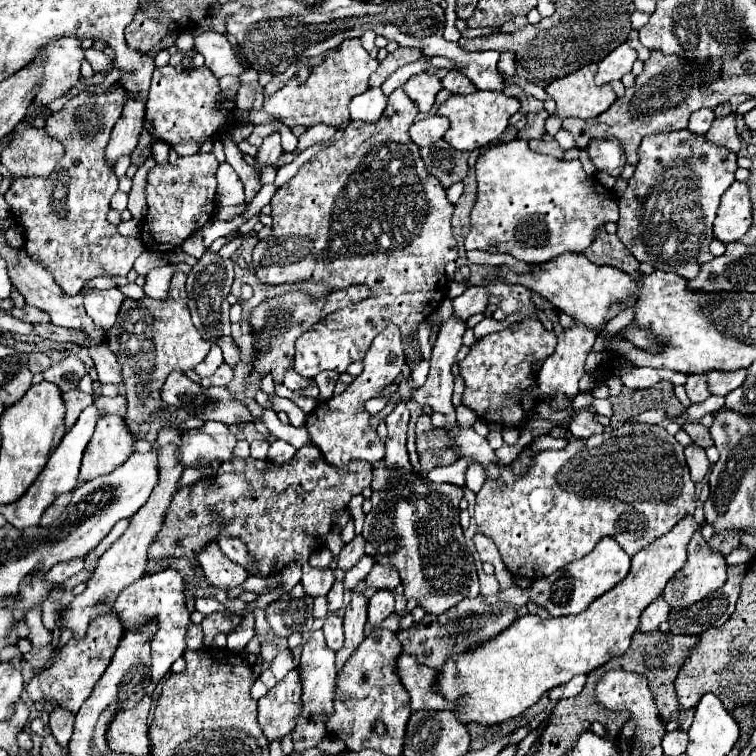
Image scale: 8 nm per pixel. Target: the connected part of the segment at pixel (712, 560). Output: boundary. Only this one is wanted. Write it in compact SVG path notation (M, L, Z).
M697 531L687 547L687 563L683 565L683 569L679 569L667 583L663 597L671 607L689 607L695 605L697 601L705 599L709 593L717 591L725 581L727 581L727 561L721 553L709 549L707 541L703 539L703 535Z

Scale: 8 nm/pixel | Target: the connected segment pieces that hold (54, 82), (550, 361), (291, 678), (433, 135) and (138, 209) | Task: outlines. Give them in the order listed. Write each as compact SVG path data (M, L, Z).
M63 37L47 43L47 61L45 61L45 79L35 97L39 105L49 105L51 101L67 95L81 75L81 63L85 53L79 39Z
M573 323L573 327L563 329L557 351L547 357L537 375L545 401L549 401L549 395L557 389L561 389L569 399L575 399L579 393L579 379L585 373L583 365L593 349L595 337L597 333L593 333L593 329L585 329L585 325Z
M289 671L283 681L279 681L269 693L259 701L259 725L269 741L283 739L289 735L295 727L295 719L301 713L301 685L299 685L299 673Z
M429 115L429 117L415 121L413 127L409 129L409 135L419 147L427 147L439 141L447 129L449 129L449 119L441 115Z
M149 157L141 167L139 171L135 173L133 177L133 189L129 193L129 211L135 219L143 219L145 213L147 213L147 203L145 203L145 179L147 179L147 173L149 169L155 165L155 159Z

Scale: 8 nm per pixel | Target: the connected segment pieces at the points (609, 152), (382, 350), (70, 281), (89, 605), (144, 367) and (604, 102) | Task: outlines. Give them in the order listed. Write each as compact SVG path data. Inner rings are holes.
M593 139L587 145L587 153L597 171L605 171L613 177L619 177L621 169L625 167L625 153L617 139Z
M389 325L373 339L371 347L367 349L363 359L363 373L357 375L339 397L331 397L329 401L317 403L317 407L307 415L305 427L309 431L311 443L321 451L323 459L329 461L329 465L345 467L349 461L377 463L383 459L385 441L379 439L375 429L371 429L371 413L365 411L365 401L377 397L387 385L395 383L395 379L401 375L403 363L405 355L401 333L399 329L395 329L395 325Z
M107 89L103 95L95 93L79 93L69 101L69 105L47 119L45 131L57 139L65 147L65 155L49 175L45 183L21 183L21 179L13 181L9 191L5 193L5 201L11 205L13 219L25 229L25 249L31 257L41 261L49 267L55 275L55 281L67 295L77 295L85 281L93 277L127 277L135 259L145 251L145 245L139 239L129 239L119 235L117 225L107 221L109 201L117 191L117 175L113 165L105 161L105 147L111 135L113 125L121 117L121 109L125 105L125 91L123 89Z
M165 425L159 429L157 433L157 451L159 451L159 481L157 481L157 489L153 489L149 501L131 517L131 525L127 527L127 531L103 553L103 557L99 559L99 565L93 573L93 577L87 581L87 589L77 595L69 609L61 615L61 629L69 629L73 633L73 637L83 637L87 631L87 625L103 615L105 611L109 611L113 607L115 597L129 587L131 583L135 583L137 579L143 577L145 567L147 567L147 549L153 543L153 537L157 537L157 533L161 531L161 525L165 521L165 513L169 507L169 501L173 499L173 493L177 493L179 489L179 479L183 473L183 465L181 461L177 461L177 449L181 447L181 431L177 429L177 425Z
M175 273L169 285L167 299L149 299L143 297L139 301L125 297L121 305L121 313L113 329L107 333L109 349L117 355L117 361L123 367L125 381L125 397L127 397L127 421L143 423L151 415L157 415L165 403L161 401L161 387L171 371L187 371L201 363L211 343L207 343L195 325L191 323L191 315L187 309L187 293L185 293L185 273Z
M591 63L591 65L585 65L581 67L579 71L567 75L567 77L561 77L557 81L553 81L545 91L553 97L553 101L557 103L557 109L555 113L547 119L547 133L549 135L555 135L559 129L561 129L561 123L563 119L567 117L579 117L579 119L593 119L597 115L601 115L603 111L607 111L613 101L617 99L617 95L613 93L611 85L595 85L593 77L597 73L597 63Z

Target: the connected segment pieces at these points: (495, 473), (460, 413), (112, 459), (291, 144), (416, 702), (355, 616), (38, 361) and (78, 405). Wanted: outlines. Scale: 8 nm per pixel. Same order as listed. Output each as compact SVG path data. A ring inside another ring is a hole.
M451 315L439 331L437 343L433 347L431 357L431 373L427 377L427 383L413 391L407 381L399 383L399 395L403 401L417 401L421 407L431 407L433 411L447 415L447 431L455 431L461 455L475 457L477 463L481 463L487 471L487 481L477 493L475 499L475 523L479 525L479 531L485 537L491 537L493 543L499 549L499 555L509 569L513 577L523 579L539 579L547 577L553 571L565 567L573 559L581 559L587 553L593 551L595 543L601 537L613 537L623 551L633 557L645 545L651 545L657 537L669 533L683 517L689 517L695 513L695 483L689 477L689 467L683 457L683 447L677 443L673 435L669 435L659 425L621 425L619 429L605 431L603 435L593 435L587 439L573 439L569 445L561 451L541 451L533 457L533 465L529 467L529 473L525 477L517 477L511 469L511 465L501 467L495 465L495 453L485 437L477 435L473 429L457 429L455 427L455 409L451 405L451 393L453 393L453 373L451 365L455 363L455 355L459 347L463 345L463 333L467 325L461 321L461 317Z
M465 405L457 407L457 425L461 425L461 427L473 427L475 421L477 421L477 415L471 409L467 409Z
M119 415L99 417L95 435L89 441L83 455L79 481L91 481L95 477L111 473L113 469L117 469L117 465L123 465L135 451L133 443L135 435L131 433L123 417Z
M285 125L279 126L279 135L281 135L281 145L283 145L283 151L287 151L287 153L293 153L295 151L295 147L297 147L297 137L291 133L291 129L289 127L285 127Z
M401 653L397 657L397 675L407 693L411 695L411 709L455 709L455 701L447 701L443 695L433 691L433 679L437 677L437 671L419 665L417 657Z
M351 593L351 603L345 611L345 645L343 649L337 651L339 673L345 667L345 661L349 661L351 653L357 649L357 645L361 645L361 641L365 639L365 633L363 633L365 621L367 621L367 597L359 593Z
M33 353L29 355L29 369L33 373L43 373L51 367L51 359L45 353Z
M73 389L69 393L63 395L63 401L65 401L65 407L67 407L67 415L65 415L65 427L71 429L79 417L79 413L93 403L93 397L79 391L79 389Z

